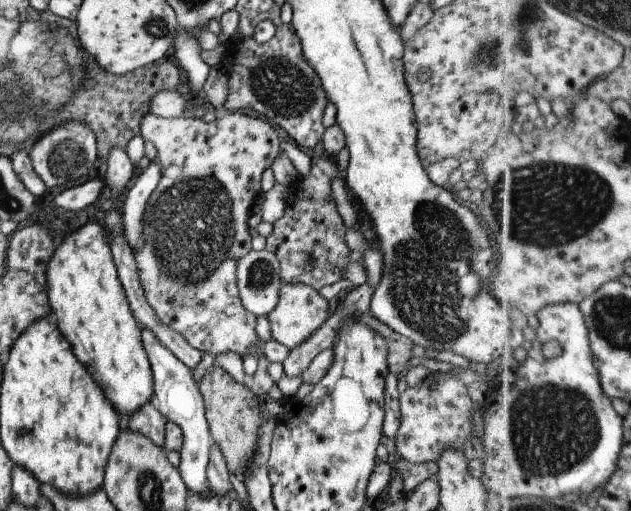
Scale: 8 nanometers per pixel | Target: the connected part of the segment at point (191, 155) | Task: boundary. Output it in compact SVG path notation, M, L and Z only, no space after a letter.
M232 112L228 116L222 116L214 120L214 122L204 122L200 118L158 118L154 114L146 114L140 124L140 136L146 142L151 142L157 150L158 162L161 164L162 177L156 189L152 192L148 200L146 209L143 215L143 247L136 249L133 252L135 264L138 270L140 283L142 286L143 296L146 298L147 304L154 310L155 316L160 320L162 325L169 327L173 332L181 335L190 347L197 349L200 352L208 354L220 355L221 353L237 353L240 357L247 355L255 355L255 360L258 360L258 372L262 376L262 392L269 392L274 386L274 381L268 374L268 366L271 364L264 355L263 346L259 345L259 337L255 327L257 318L254 314L247 312L241 304L239 298L239 289L237 286L237 265L239 261L251 252L251 237L249 232L248 221L254 213L253 208L256 204L257 197L261 194L261 177L262 174L275 162L280 155L281 138L278 137L279 132L272 128L266 120L262 118L250 118L240 112Z

